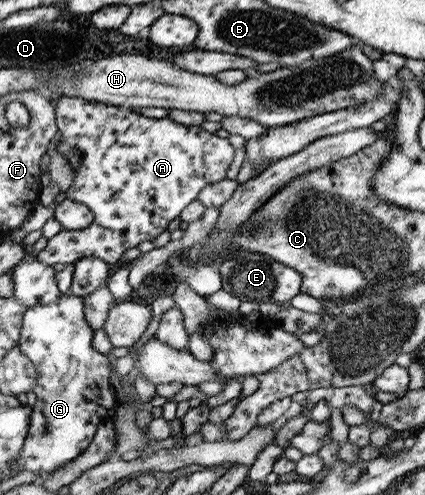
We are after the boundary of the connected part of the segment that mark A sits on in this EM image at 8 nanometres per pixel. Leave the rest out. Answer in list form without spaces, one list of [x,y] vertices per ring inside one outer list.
[[[59,97],[53,106],[54,125],[60,132],[58,153],[74,171],[65,197],[85,205],[92,212],[93,220],[84,229],[65,230],[49,237],[46,246],[35,253],[38,262],[46,266],[73,264],[87,255],[99,257],[108,264],[116,263],[123,251],[136,247],[140,241],[152,241],[166,229],[188,203],[197,199],[205,185],[224,179],[232,163],[233,149],[228,140],[207,133],[200,126],[180,126],[168,118],[149,119],[130,108],[77,97]]]

